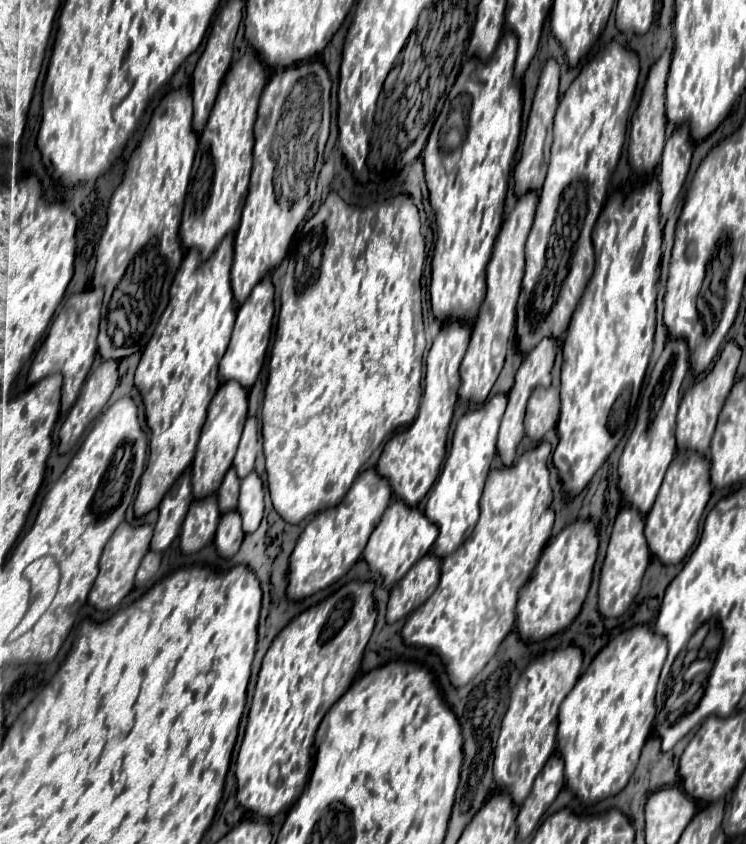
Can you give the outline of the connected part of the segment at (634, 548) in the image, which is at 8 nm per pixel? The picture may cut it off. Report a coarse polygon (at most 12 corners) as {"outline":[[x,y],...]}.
{"outline":[[617,514],[599,580],[599,614],[619,618],[651,560],[645,518]]}

